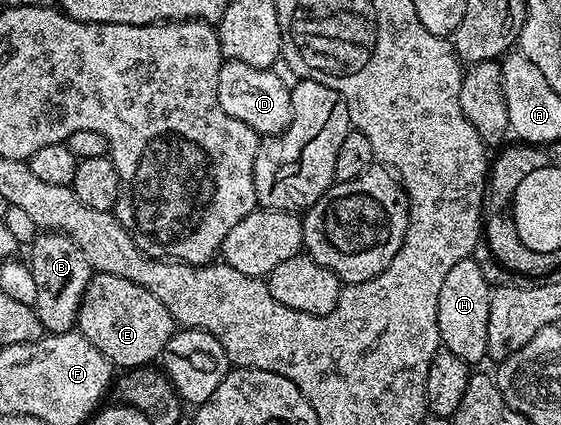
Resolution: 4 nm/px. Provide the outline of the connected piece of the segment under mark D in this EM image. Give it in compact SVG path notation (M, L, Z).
M225 60L220 66L218 91L222 109L257 131L270 136L283 132L293 117L292 94L288 85L271 68L259 68Z

